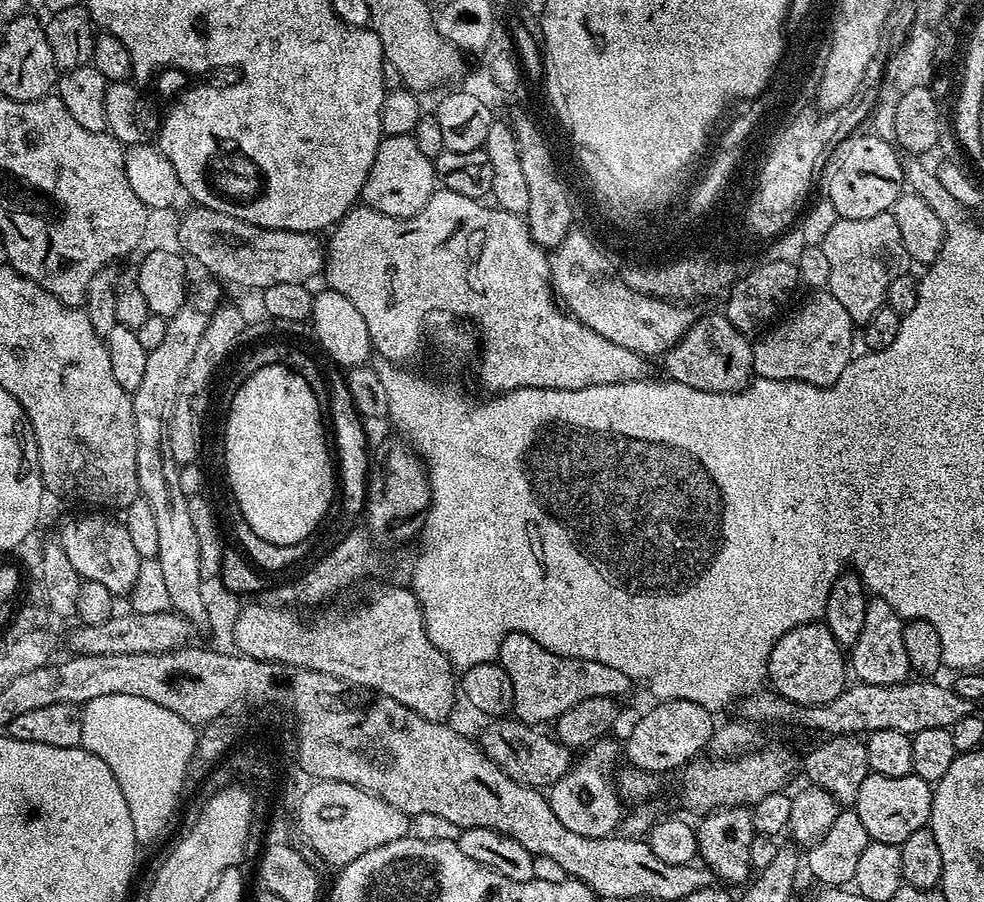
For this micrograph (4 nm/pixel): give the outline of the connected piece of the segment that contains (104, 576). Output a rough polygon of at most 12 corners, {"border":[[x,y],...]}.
{"border":[[66,521],[58,543],[77,576],[127,595],[142,558],[123,523]]}

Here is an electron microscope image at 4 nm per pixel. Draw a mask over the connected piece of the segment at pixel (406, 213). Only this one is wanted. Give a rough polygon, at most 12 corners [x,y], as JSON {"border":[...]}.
{"border":[[384,136],[360,200],[405,220],[438,191],[410,136]]}

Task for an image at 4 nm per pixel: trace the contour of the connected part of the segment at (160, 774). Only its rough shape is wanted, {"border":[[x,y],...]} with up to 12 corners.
{"border":[[134,694],[83,705],[137,845],[172,832],[198,732]]}

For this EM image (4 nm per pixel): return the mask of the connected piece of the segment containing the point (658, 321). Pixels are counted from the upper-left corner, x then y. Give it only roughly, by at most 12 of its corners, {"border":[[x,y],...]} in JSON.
{"border":[[577,230],[551,249],[559,303],[648,358],[698,318],[606,282]]}

